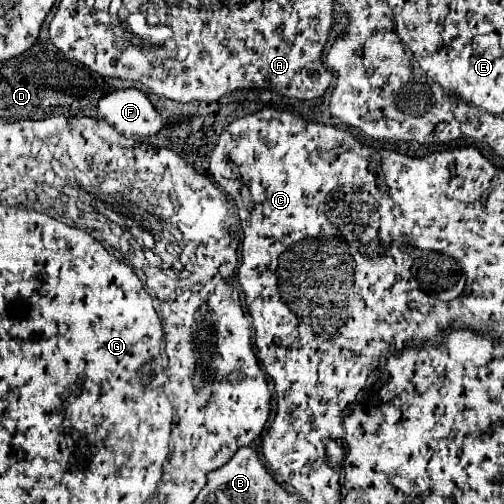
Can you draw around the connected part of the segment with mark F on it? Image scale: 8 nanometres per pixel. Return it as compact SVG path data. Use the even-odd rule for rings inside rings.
M139 89L111 91L99 99L97 109L101 117L125 137L155 135L163 127L161 115Z

